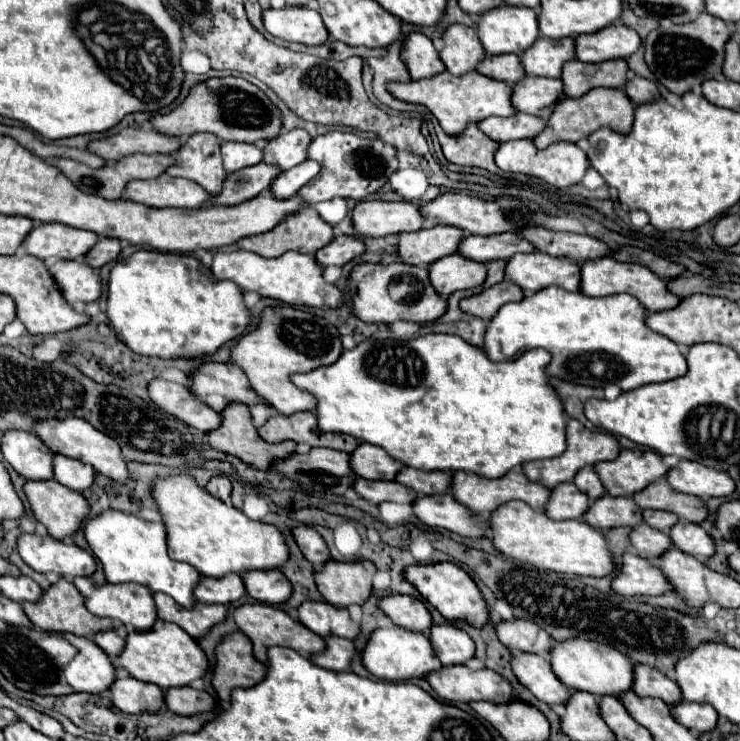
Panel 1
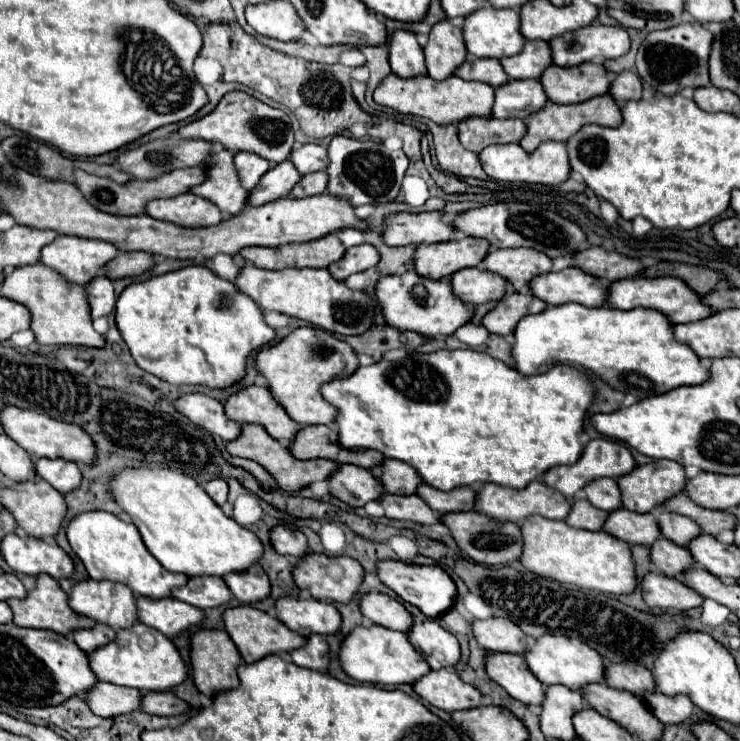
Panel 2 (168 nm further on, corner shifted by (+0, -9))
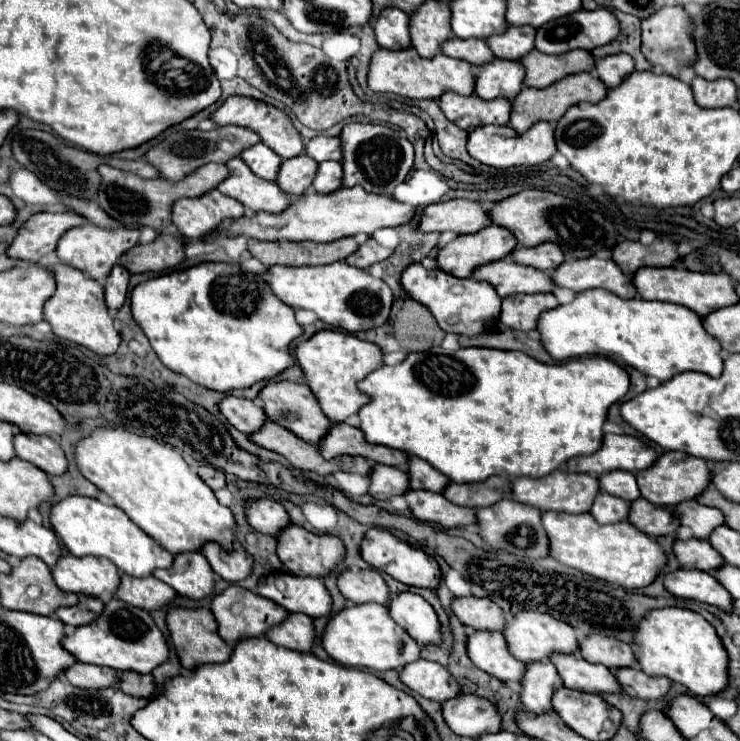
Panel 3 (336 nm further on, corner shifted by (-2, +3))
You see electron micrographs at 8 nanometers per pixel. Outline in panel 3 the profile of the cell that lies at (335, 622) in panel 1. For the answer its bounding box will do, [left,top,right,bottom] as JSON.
[259,572,333,618]

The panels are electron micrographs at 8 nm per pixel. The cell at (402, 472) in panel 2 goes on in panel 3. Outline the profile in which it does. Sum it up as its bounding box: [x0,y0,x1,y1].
[407,456,449,492]

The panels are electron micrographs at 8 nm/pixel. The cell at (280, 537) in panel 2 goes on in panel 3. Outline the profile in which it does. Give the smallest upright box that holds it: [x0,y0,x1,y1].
[247,498,291,536]

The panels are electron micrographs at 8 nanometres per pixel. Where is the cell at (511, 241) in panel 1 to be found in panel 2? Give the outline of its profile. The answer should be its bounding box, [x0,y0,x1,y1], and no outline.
[483,248,553,294]

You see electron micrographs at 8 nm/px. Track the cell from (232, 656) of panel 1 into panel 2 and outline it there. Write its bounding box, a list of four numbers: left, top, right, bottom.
[189,628,241,698]

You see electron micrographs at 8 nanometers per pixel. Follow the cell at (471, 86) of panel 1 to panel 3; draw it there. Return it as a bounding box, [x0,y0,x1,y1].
[369,48,475,100]

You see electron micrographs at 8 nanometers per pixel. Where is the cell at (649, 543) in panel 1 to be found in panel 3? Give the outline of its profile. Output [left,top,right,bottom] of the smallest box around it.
[673,538,723,570]

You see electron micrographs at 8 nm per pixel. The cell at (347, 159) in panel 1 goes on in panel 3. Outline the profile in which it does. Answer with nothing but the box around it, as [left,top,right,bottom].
[341,124,413,194]

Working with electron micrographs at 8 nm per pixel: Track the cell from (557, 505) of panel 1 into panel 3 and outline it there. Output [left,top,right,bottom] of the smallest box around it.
[589,492,629,524]

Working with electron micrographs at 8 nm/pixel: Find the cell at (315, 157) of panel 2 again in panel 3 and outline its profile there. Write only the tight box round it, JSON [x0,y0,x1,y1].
[305,136,341,162]

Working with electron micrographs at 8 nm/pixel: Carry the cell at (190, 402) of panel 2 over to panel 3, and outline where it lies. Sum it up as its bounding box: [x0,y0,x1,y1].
[219,394,267,434]

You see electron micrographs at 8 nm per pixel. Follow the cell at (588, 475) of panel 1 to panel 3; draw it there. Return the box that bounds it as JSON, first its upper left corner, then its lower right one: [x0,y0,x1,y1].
[597,470,641,502]

